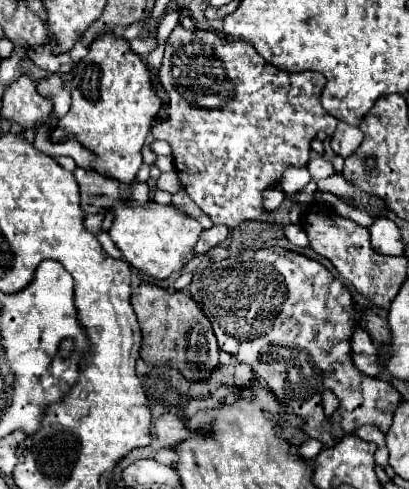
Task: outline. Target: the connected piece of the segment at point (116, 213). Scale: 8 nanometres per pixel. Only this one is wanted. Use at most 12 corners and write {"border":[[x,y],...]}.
{"border":[[117,201],[111,239],[143,273],[167,279],[203,227],[175,205]]}

